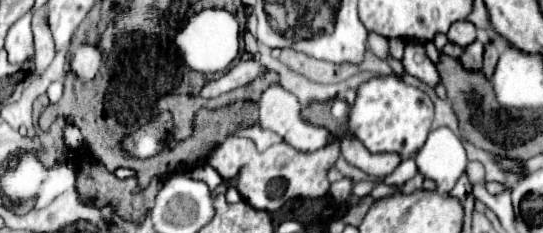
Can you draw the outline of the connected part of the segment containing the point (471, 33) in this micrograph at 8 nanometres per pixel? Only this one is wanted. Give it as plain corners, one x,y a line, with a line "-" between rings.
456,21
450,27
450,31
446,33
446,37
448,37
450,43
466,47
476,39
476,27
472,23
468,23
468,21

